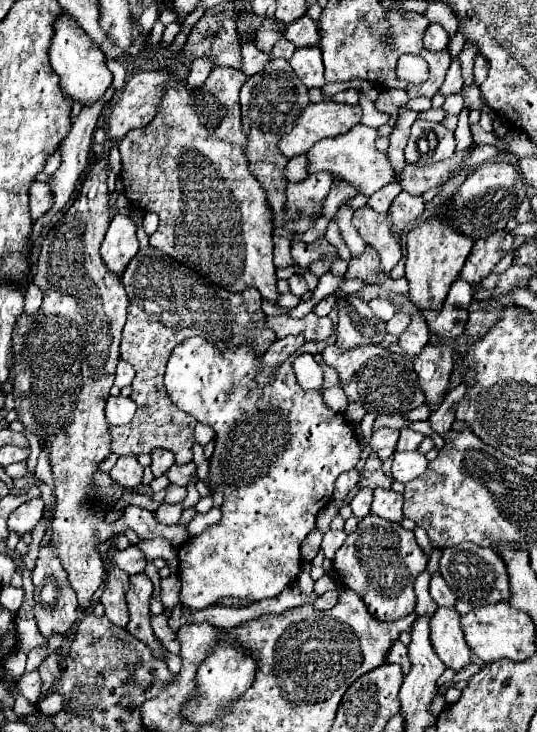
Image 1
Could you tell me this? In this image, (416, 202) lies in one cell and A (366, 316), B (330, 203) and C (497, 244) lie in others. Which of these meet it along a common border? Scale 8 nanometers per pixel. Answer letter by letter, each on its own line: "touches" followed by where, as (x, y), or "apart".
A: apart
B: apart
C: apart

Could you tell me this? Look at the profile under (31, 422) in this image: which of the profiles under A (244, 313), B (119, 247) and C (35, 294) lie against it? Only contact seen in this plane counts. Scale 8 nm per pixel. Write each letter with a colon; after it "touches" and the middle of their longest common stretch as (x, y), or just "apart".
A: touches (125, 315)
B: touches (100, 246)
C: touches (41, 301)

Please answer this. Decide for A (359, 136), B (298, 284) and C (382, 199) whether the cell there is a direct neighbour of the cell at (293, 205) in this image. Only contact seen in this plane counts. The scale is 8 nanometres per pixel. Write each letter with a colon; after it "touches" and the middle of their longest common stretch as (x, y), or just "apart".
A: touches (321, 171)
B: apart
C: apart

